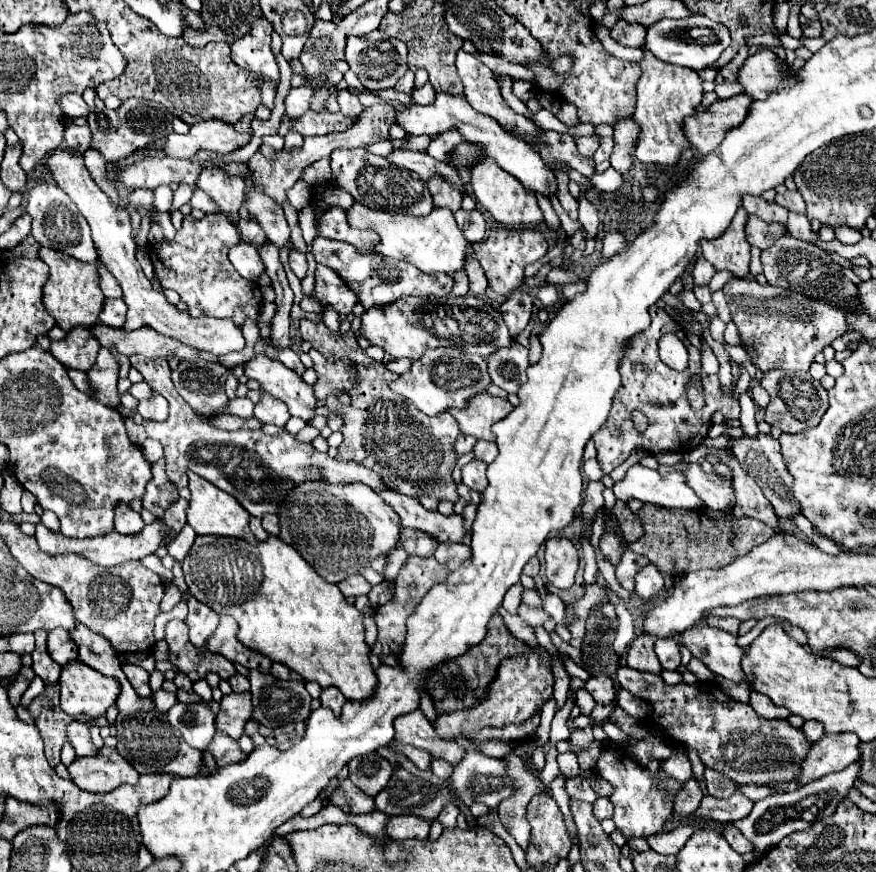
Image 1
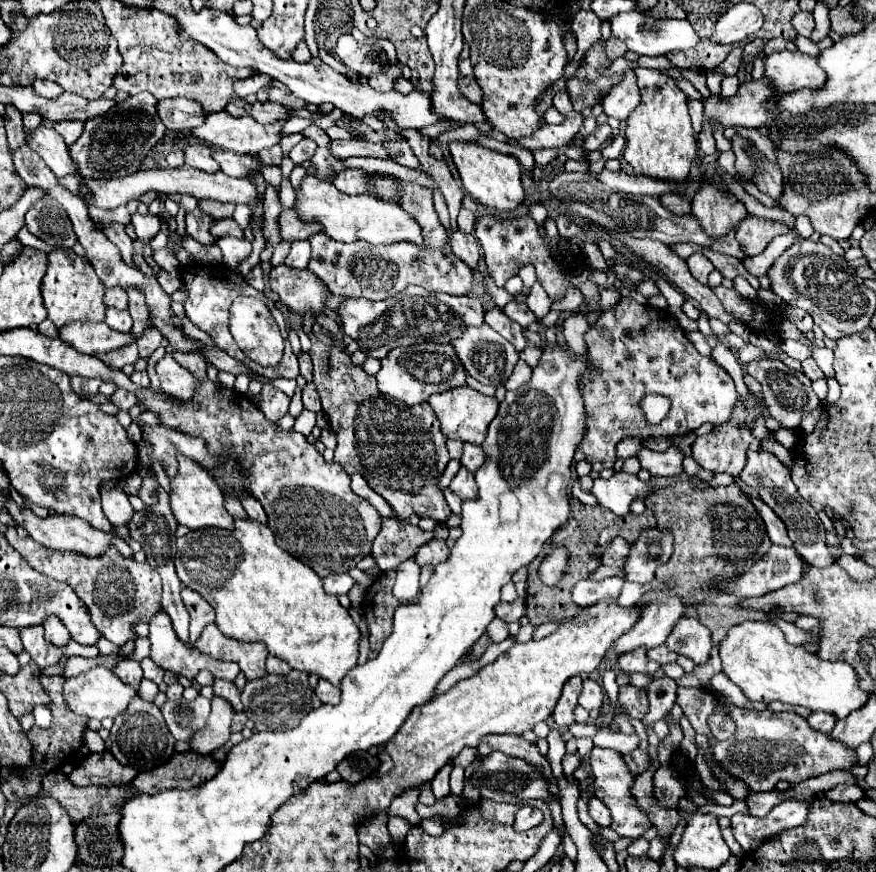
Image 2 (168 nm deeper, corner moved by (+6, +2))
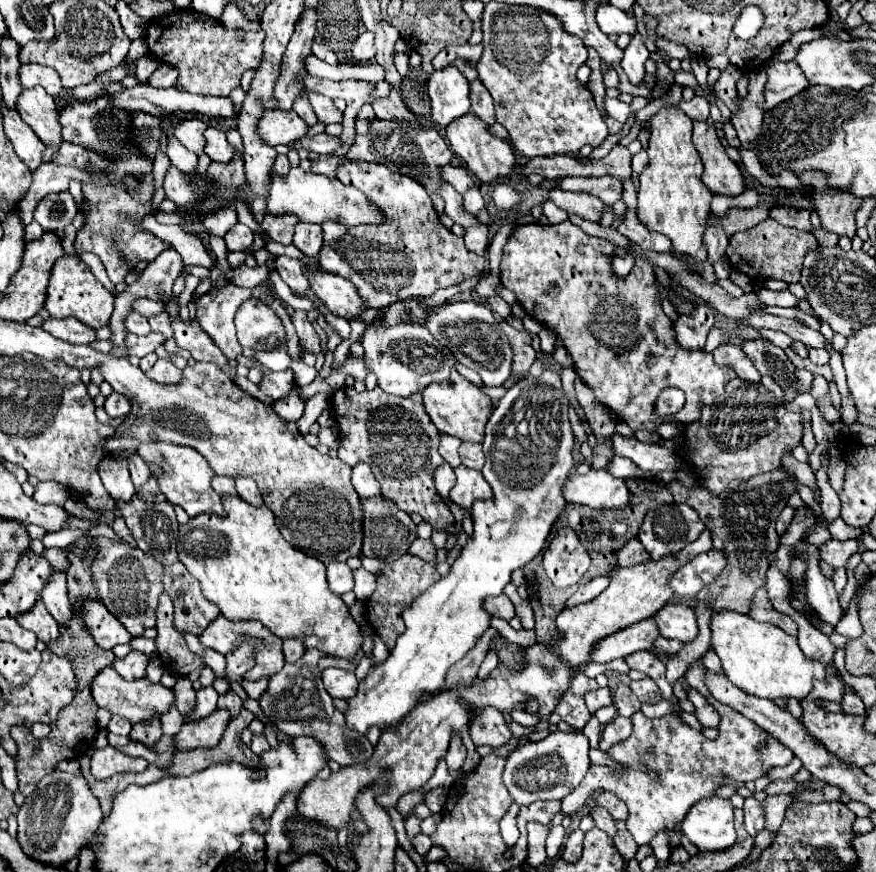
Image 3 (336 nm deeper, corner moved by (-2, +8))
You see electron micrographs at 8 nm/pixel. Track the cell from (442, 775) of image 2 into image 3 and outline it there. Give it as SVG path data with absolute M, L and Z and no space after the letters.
M453 735L451 739L453 739L453 741L451 741L449 749L447 749L445 761L447 761L449 769L457 771L457 769L461 769L461 767L463 767L465 757L467 757L467 751L465 751L465 745L463 745L463 741L461 741L461 737L459 737L459 735Z

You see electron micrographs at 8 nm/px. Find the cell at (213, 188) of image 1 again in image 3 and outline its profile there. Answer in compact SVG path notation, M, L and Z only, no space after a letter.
M185 119L181 123L173 125L173 135L181 141L183 147L187 147L193 153L201 153L205 147L205 129L207 125L201 119Z

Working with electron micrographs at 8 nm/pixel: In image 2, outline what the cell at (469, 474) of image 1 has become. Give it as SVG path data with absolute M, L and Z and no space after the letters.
M465 467L459 469L459 473L453 477L451 481L451 491L455 491L461 499L473 499L477 497L477 485L475 485L475 477L471 471L467 471Z

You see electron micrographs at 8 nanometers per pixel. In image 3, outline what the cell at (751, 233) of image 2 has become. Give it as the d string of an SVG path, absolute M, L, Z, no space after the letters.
M765 219L753 229L733 233L727 245L727 261L733 269L749 275L753 281L757 279L781 279L785 283L797 283L801 279L803 259L809 251L817 249L817 239L809 231L799 231L793 227L785 227L773 219Z

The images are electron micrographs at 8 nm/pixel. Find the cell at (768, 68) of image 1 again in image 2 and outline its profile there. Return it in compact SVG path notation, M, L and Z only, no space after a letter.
M777 51L777 53L771 53L765 57L763 77L771 83L773 91L789 93L789 91L797 91L801 87L819 87L825 81L825 71L821 71L821 67L817 67L815 57L809 57L801 51Z

